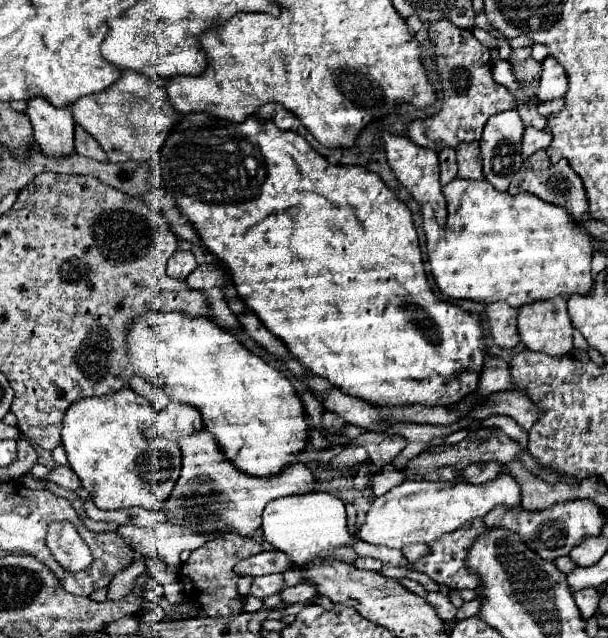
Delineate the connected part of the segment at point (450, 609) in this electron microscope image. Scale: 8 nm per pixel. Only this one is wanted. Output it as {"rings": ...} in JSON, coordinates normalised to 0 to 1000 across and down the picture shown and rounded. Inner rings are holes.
{"rings":[[[702,929],[699,939],[715,951],[715,958],[725,964],[729,973],[752,973],[752,951],[738,942],[735,933],[729,933],[729,929]]]}

